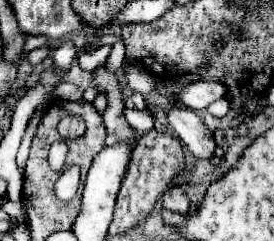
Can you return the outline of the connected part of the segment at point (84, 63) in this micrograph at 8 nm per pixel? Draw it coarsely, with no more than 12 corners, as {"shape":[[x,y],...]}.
{"shape":[[111,45],[92,53],[79,53],[81,68],[88,72],[105,62]]}

